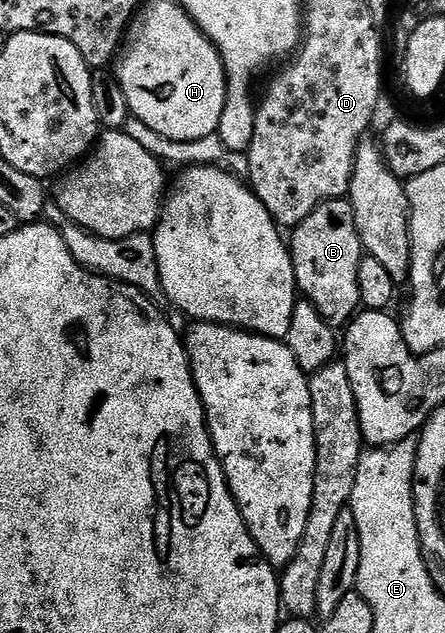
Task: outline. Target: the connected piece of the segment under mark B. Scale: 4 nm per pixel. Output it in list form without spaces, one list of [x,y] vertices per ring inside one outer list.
[[[348,200],[325,201],[292,230],[291,252],[298,290],[323,315],[329,325],[340,327],[361,305],[359,263],[363,256],[355,227],[353,206]]]

